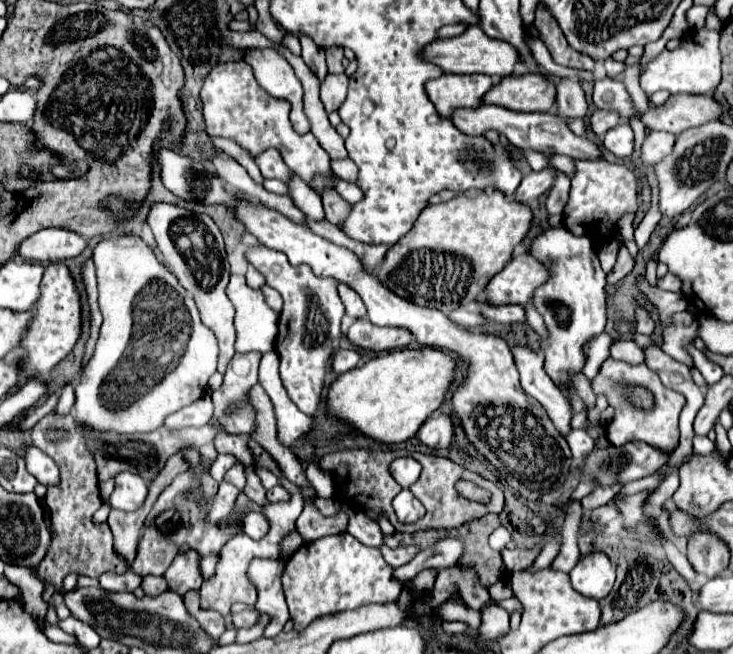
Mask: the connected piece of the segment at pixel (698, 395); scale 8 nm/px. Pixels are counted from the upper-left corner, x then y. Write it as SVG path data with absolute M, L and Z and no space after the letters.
M651 346L651 348L645 348L645 354L649 356L645 362L647 366L659 374L661 382L681 394L687 396L687 404L685 406L691 406L693 410L699 410L705 396L703 392L699 390L699 386L693 382L691 378L691 372L685 364L673 360L671 356L667 356L665 352L661 352L659 346Z

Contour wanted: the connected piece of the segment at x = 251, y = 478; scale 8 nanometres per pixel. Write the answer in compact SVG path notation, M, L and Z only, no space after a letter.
M249 470L249 472L247 472L247 486L245 486L245 490L243 490L243 492L247 494L247 498L249 498L249 500L253 500L253 502L255 502L255 504L259 504L259 506L267 506L267 504L269 504L267 494L265 494L265 488L263 488L261 480L255 476L255 472L253 472L253 470Z

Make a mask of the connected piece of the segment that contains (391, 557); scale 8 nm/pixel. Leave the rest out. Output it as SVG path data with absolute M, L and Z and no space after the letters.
M381 546L379 550L381 550L381 554L383 554L383 558L385 558L385 562L387 562L389 566L399 568L399 566L407 564L413 556L417 556L417 552L419 552L421 548L395 548L395 550L391 550L391 548L387 548L387 546Z

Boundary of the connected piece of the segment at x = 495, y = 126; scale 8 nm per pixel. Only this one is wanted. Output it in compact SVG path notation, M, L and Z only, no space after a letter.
M483 104L475 110L453 112L453 124L467 136L483 136L487 130L497 130L507 138L507 142L521 150L537 150L543 154L565 154L575 160L593 160L593 156L603 156L601 148L589 138L579 138L567 126L565 120L551 112L513 112L495 104Z

